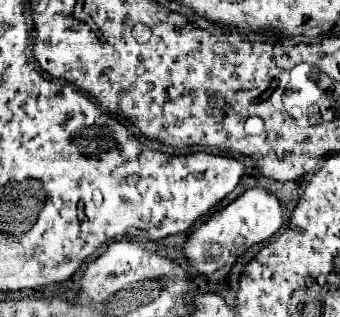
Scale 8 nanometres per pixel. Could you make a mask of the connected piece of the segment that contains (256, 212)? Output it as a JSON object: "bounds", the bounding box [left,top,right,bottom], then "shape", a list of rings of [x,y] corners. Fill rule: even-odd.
{"bounds":[182,188,284,284],"shape":[[[252,188],[246,190],[234,202],[230,202],[226,208],[214,212],[200,228],[196,228],[188,236],[182,254],[194,266],[198,276],[206,278],[208,282],[220,284],[226,280],[236,258],[242,256],[250,246],[260,244],[268,240],[272,234],[276,234],[282,222],[284,220],[282,220],[282,208],[278,198],[262,188]]]}

